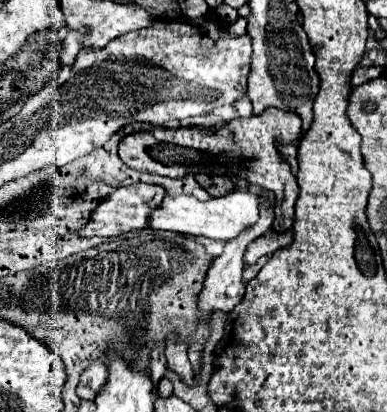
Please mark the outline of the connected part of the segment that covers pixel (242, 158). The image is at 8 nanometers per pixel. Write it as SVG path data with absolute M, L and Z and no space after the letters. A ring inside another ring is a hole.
M266 109L262 115L250 115L246 119L238 117L218 129L204 127L178 127L178 129L150 129L128 135L120 147L120 159L136 169L158 173L166 177L186 177L186 175L218 175L228 179L244 179L254 187L262 187L276 195L276 219L272 223L274 231L292 229L294 223L294 203L298 199L298 179L292 173L292 167L278 149L278 141L288 145L302 139L302 119L292 111ZM156 149L166 149L162 157L154 157Z

